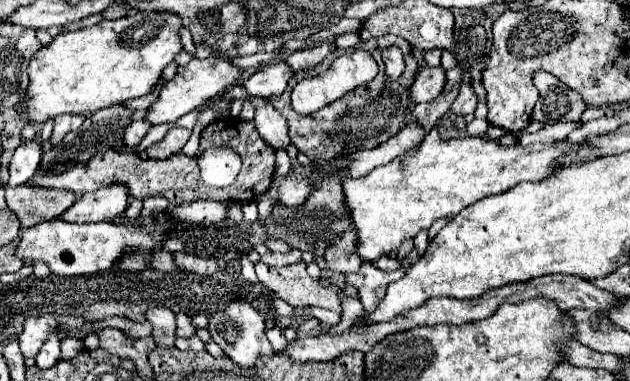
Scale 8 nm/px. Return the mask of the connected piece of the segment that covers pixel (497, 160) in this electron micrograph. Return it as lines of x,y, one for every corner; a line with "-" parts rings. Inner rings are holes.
441,120
424,137
420,151
402,155
362,179
346,179
342,183
346,203
352,211
352,223
358,231
358,255
364,261
374,261
382,257
382,253
400,249
402,241
414,239
434,221
456,215
470,203
504,193
522,181
548,179
548,175
562,167
556,165
558,157
570,151
576,153
584,147
582,143
572,141
536,143
528,147
514,143
504,147
498,141
484,137
442,139
437,131

